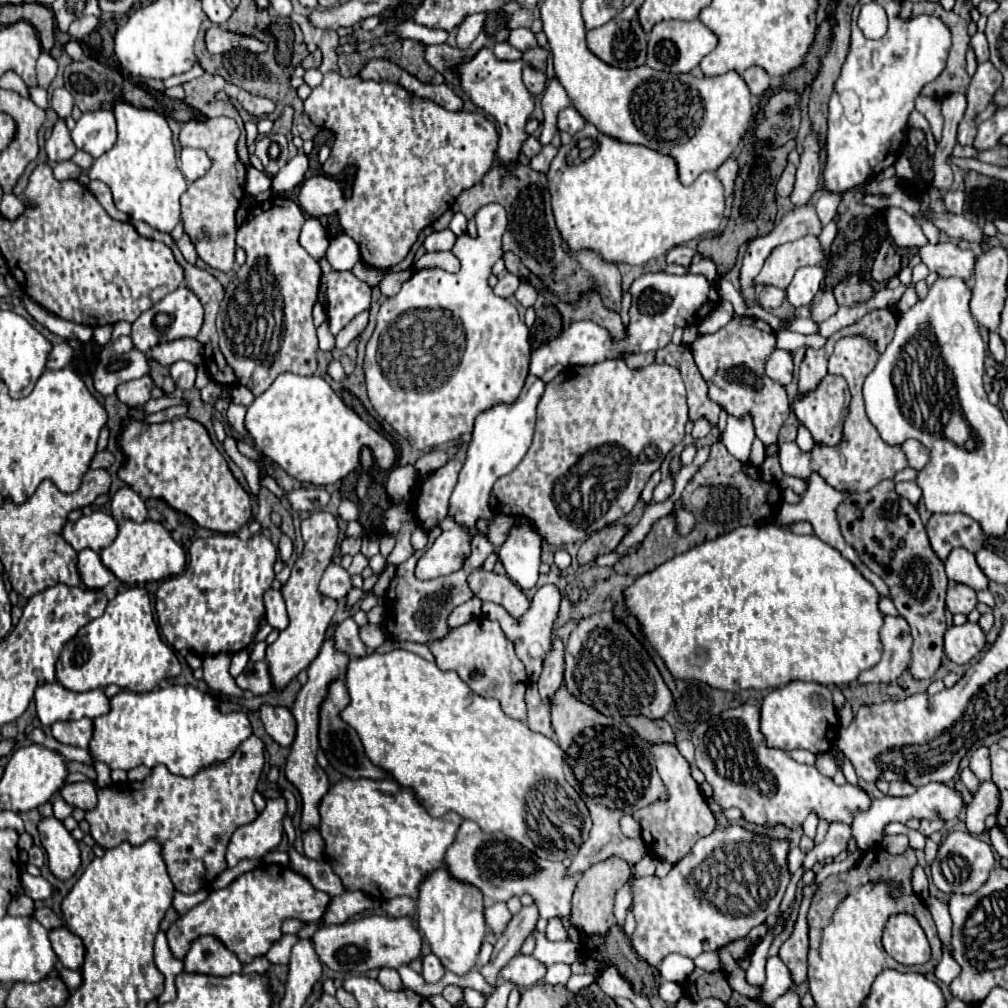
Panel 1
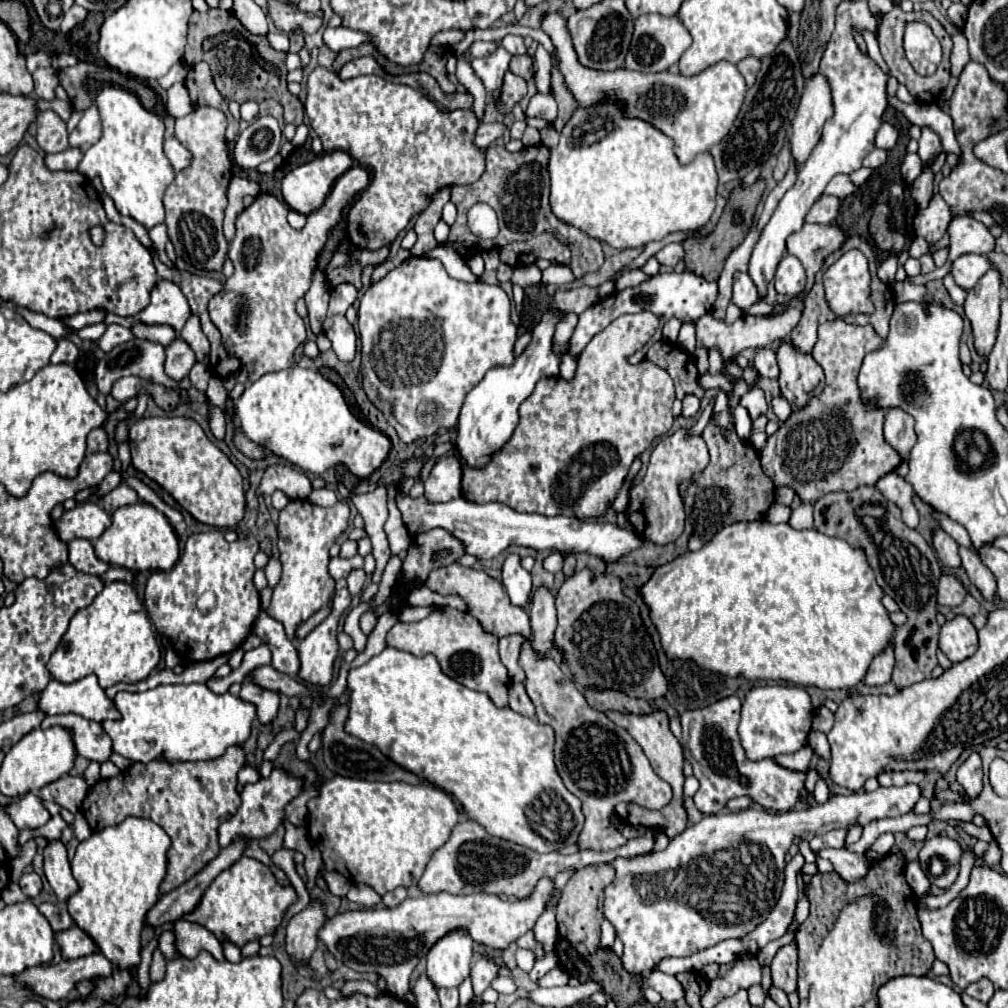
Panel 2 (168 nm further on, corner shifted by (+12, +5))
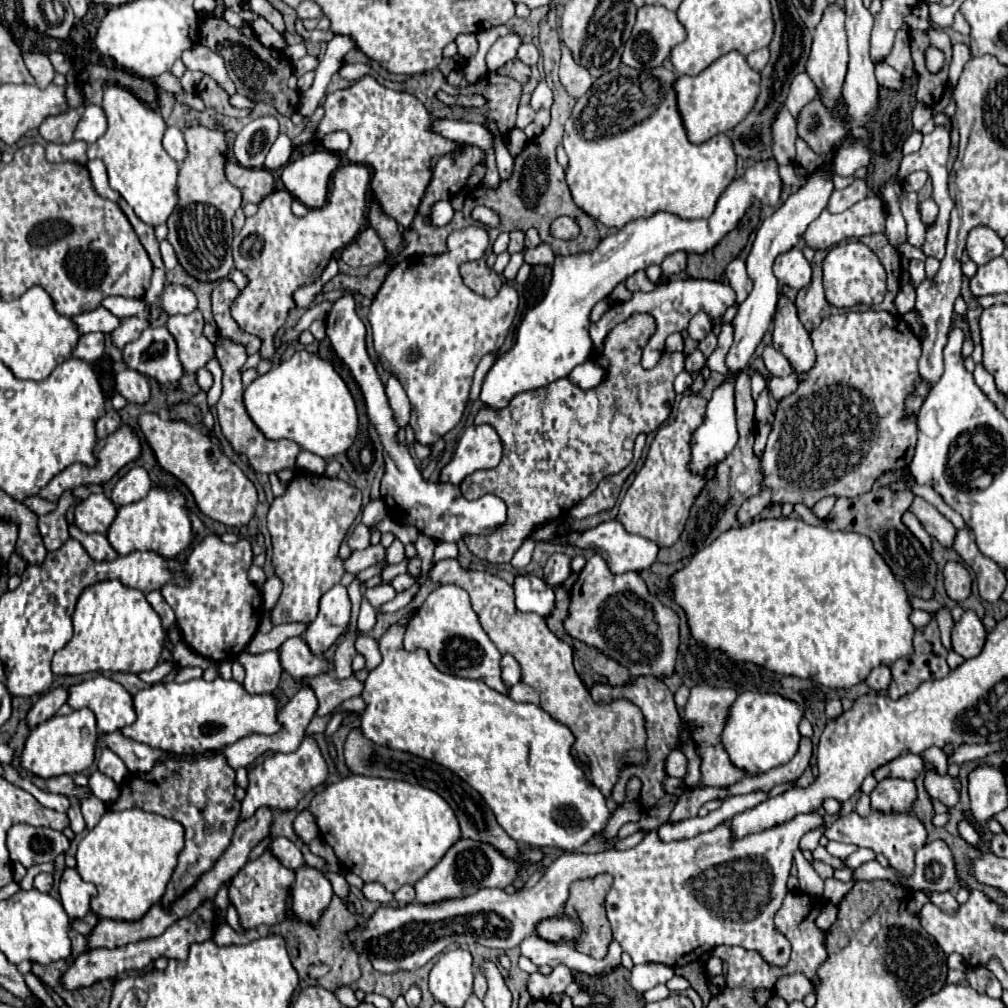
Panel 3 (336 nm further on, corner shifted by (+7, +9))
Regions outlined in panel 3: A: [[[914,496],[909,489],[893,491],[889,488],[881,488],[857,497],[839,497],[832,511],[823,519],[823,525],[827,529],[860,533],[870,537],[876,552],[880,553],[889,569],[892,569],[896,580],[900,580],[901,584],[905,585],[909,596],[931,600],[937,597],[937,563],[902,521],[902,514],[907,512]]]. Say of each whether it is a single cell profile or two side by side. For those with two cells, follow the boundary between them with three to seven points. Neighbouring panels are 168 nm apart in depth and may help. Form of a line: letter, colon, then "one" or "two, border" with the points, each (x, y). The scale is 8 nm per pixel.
A: one

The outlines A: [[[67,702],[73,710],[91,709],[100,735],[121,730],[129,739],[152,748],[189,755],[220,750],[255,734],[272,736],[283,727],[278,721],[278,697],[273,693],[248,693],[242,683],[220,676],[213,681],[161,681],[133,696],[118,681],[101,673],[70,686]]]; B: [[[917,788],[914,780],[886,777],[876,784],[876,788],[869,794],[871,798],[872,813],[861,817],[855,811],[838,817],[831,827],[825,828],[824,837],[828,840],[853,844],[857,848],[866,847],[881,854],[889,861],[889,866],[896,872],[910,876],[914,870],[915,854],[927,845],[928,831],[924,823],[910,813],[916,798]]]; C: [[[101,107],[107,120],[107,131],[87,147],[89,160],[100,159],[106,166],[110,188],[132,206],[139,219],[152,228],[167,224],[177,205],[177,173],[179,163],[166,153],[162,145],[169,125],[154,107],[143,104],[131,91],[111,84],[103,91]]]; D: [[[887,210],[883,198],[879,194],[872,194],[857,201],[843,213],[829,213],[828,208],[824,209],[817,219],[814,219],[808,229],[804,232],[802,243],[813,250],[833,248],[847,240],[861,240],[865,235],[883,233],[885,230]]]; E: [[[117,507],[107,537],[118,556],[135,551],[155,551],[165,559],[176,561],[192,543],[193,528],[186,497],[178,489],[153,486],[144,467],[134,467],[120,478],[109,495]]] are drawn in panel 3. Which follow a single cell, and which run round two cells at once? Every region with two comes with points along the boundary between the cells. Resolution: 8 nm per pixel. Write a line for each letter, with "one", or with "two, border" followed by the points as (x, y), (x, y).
A: two, border (133, 696), (132, 703), (136, 717), (121, 730)
B: two, border (908, 810), (902, 812), (873, 811)
C: one
D: one
E: two, border (152, 485), (142, 498), (117, 508)

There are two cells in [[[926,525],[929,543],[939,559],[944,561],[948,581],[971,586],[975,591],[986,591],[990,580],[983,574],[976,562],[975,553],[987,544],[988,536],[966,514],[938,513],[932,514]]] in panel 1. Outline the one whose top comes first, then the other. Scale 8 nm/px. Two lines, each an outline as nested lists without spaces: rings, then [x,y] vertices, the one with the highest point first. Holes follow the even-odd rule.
[[[938,513],[930,518],[926,525],[929,543],[942,561],[955,548],[977,553],[987,544],[988,536],[966,514]]]
[[[955,548],[944,560],[948,581],[971,586],[975,591],[986,591],[990,580],[983,574],[976,562],[975,553],[965,548]]]

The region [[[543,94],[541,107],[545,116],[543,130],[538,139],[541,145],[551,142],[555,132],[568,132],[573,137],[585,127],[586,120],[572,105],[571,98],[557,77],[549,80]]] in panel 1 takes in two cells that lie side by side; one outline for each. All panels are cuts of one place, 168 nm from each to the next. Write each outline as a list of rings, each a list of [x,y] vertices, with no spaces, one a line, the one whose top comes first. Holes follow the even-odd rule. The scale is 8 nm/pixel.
[[[557,77],[549,80],[549,84],[546,84],[546,88],[543,94],[541,107],[545,116],[545,120],[542,122],[543,130],[541,136],[538,139],[541,145],[546,145],[551,142],[555,132],[558,131],[556,126],[557,114],[572,105],[571,98],[567,95],[567,91],[563,88],[561,82]]]
[[[573,105],[563,108],[557,114],[556,126],[561,133],[568,132],[573,137],[574,134],[580,132],[585,127],[586,120],[577,112]]]

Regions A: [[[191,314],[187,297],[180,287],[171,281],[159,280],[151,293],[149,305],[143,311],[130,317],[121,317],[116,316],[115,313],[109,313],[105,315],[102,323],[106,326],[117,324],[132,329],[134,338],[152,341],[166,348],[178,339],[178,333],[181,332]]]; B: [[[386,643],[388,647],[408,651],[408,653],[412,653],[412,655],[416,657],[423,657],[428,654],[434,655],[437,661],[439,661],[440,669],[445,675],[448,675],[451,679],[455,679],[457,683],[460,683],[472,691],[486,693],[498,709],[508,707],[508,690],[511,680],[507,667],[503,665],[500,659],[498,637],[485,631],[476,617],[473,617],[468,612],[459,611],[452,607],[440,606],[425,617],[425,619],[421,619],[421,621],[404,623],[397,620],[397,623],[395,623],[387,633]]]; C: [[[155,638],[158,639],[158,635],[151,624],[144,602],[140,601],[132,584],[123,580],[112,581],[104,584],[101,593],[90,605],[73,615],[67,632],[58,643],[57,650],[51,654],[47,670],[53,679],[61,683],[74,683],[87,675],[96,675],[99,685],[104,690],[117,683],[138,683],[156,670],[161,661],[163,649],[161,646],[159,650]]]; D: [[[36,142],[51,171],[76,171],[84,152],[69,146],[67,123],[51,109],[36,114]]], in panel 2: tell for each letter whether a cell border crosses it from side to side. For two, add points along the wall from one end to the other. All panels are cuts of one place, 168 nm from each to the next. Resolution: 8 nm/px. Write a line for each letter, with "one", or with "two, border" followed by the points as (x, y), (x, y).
A: two, border (132, 328), (139, 322), (151, 325), (168, 324), (177, 334)
B: one
C: one
D: two, border (70, 146), (58, 152), (43, 154)

